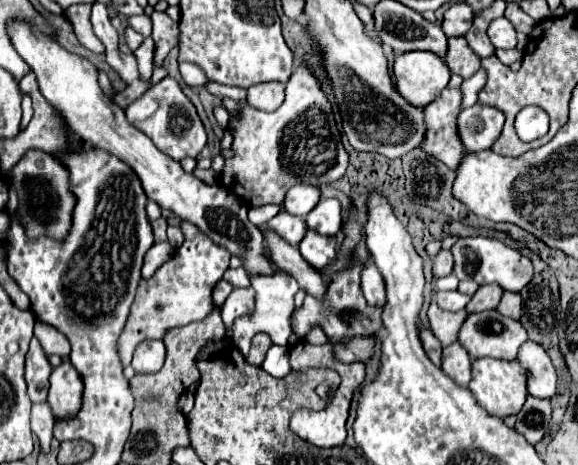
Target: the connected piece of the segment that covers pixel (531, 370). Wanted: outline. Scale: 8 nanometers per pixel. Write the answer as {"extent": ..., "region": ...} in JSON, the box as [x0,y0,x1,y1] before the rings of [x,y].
{"extent":[518,341,558,397],"region":[[[534,341],[524,343],[518,351],[518,361],[528,371],[528,393],[532,397],[552,397],[556,393],[558,375],[544,347]]]}

